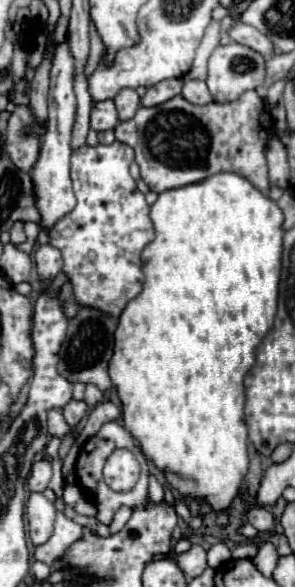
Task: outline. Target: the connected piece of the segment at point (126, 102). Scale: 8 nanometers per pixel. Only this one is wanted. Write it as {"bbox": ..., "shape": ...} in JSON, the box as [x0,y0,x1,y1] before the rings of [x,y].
{"bbox":[114,88,140,120],"shape":[[[126,88],[126,90],[120,90],[114,98],[114,104],[118,108],[118,116],[120,120],[130,120],[136,110],[140,108],[140,96],[136,94],[136,90],[132,88]]]}

